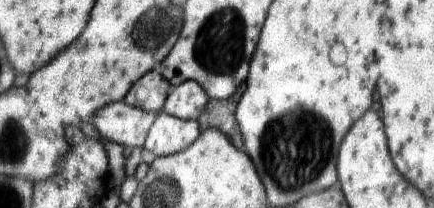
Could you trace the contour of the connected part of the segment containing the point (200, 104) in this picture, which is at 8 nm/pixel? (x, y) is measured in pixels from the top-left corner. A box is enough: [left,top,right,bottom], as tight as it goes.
[163,80,209,121]

